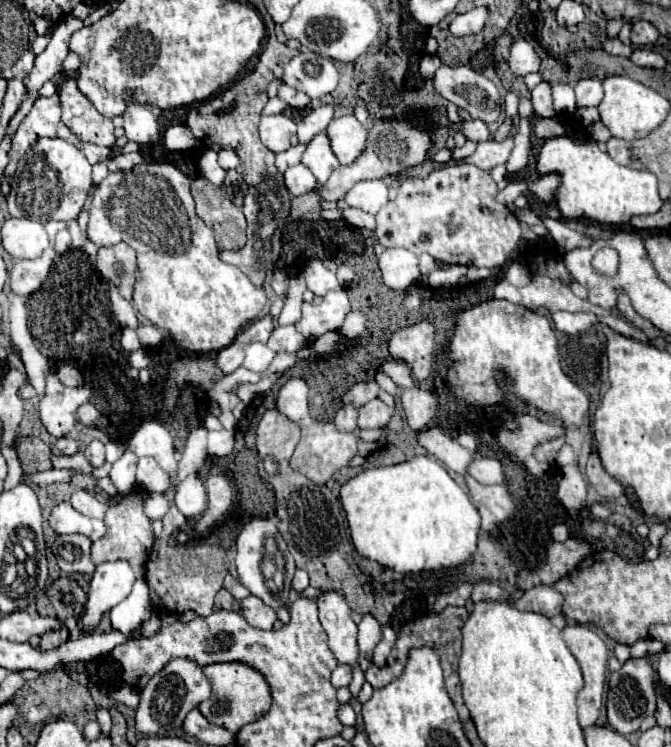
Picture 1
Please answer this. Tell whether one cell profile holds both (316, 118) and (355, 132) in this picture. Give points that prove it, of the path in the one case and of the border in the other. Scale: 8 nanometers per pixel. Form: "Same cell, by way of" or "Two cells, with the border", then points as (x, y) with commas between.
Two cells, with the border (325, 132), (327, 125), (329, 125), (329, 123), (335, 118), (335, 115), (337, 114)

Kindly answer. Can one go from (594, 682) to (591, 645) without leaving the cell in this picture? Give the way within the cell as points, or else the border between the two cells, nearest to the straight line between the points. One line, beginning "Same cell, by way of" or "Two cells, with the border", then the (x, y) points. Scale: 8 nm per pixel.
Same cell, by way of (593, 663)

